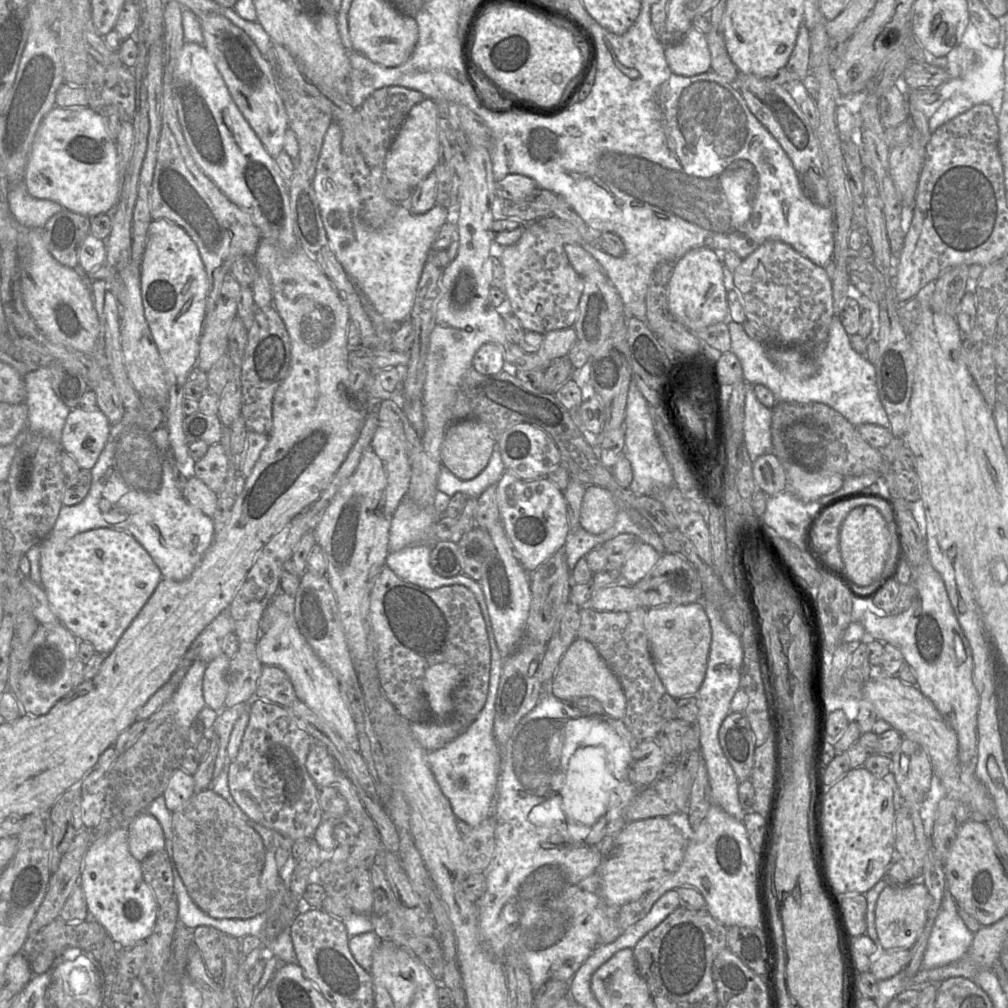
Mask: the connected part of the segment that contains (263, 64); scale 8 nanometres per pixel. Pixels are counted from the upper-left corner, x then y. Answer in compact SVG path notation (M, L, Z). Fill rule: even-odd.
M209 13L199 18L199 21L204 38L203 45L221 74L233 101L258 136L266 151L272 157L277 156L284 150L284 135L288 129L288 120L284 103L274 82L270 63L261 54L251 38L225 16Z

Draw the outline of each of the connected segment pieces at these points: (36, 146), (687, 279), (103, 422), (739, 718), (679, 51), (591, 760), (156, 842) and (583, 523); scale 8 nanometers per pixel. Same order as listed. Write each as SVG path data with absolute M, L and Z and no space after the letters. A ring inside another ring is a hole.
M54 106L36 132L24 182L31 196L54 201L64 209L91 218L112 213L120 193L118 153L102 116L89 106Z
M696 248L674 263L668 283L668 310L671 317L691 331L719 322L728 323L729 307L724 286L723 263L720 253L710 248Z
M71 409L62 430L60 445L81 469L91 470L96 464L109 435L111 424L99 409Z
M730 712L719 729L721 748L740 782L748 780L754 766L755 734L744 712Z
M693 26L678 43L665 46L665 56L672 72L681 76L695 76L711 70L706 35Z
M586 746L578 748L571 756L567 768L564 786L559 792L561 809L568 821L591 826L608 810L611 792L615 789L617 780L611 774L607 754L601 746Z
M146 811L139 813L128 826L129 852L141 862L149 854L165 848L163 828L158 820Z
M587 485L580 510L580 526L591 534L600 534L611 528L620 507L605 488Z

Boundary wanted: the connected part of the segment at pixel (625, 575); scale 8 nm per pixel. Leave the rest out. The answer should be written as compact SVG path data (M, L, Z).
M638 544L621 565L622 581L629 586L635 585L655 567L661 556L649 544Z

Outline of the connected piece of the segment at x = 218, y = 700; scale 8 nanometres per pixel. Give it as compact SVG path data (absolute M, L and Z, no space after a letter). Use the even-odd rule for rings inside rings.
M224 654L206 664L203 676L203 697L205 706L221 710L227 695L227 672L230 659Z

